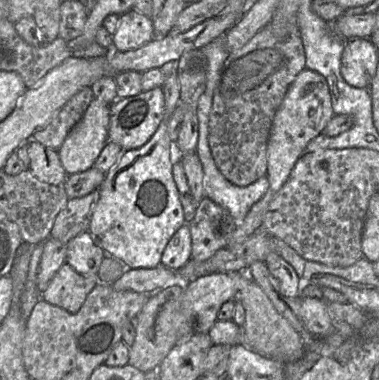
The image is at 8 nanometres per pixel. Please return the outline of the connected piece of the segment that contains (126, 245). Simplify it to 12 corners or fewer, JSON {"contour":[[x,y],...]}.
{"contour":[[180,103],[105,175],[88,232],[127,269],[155,268],[185,224],[167,132]]}

